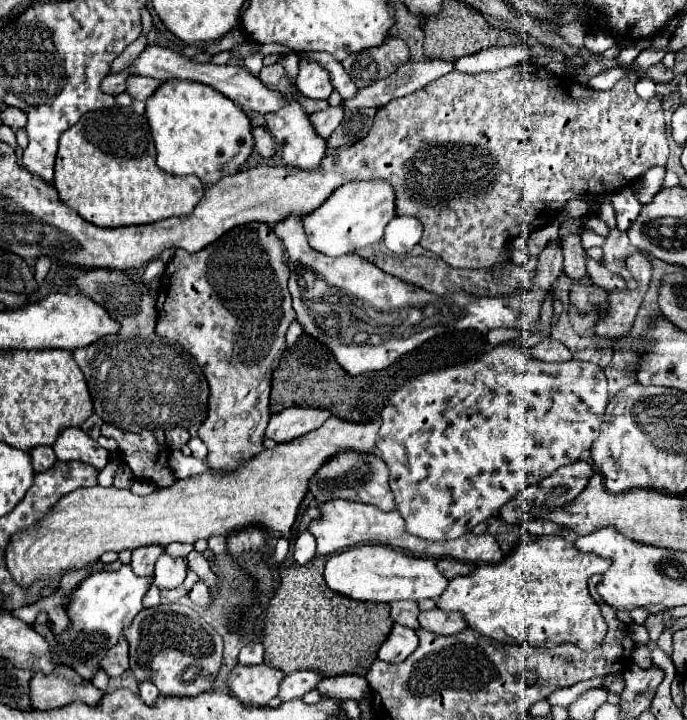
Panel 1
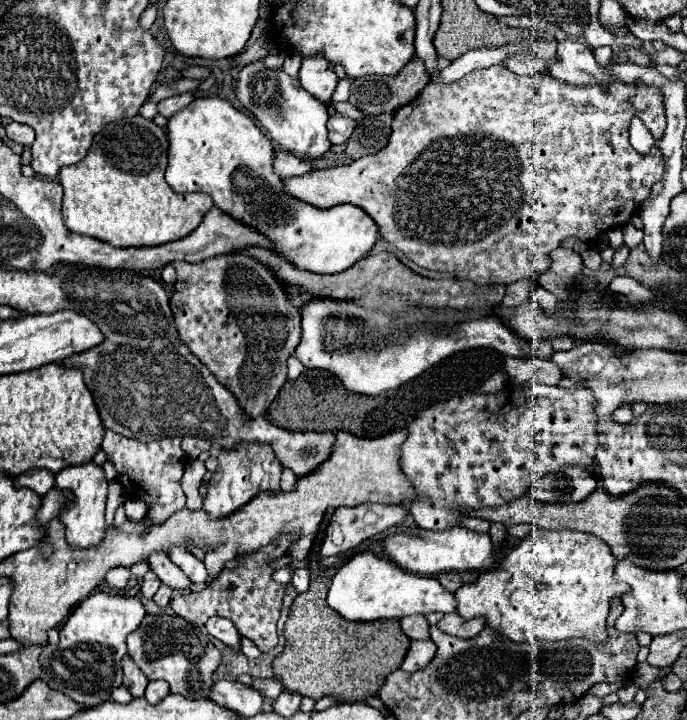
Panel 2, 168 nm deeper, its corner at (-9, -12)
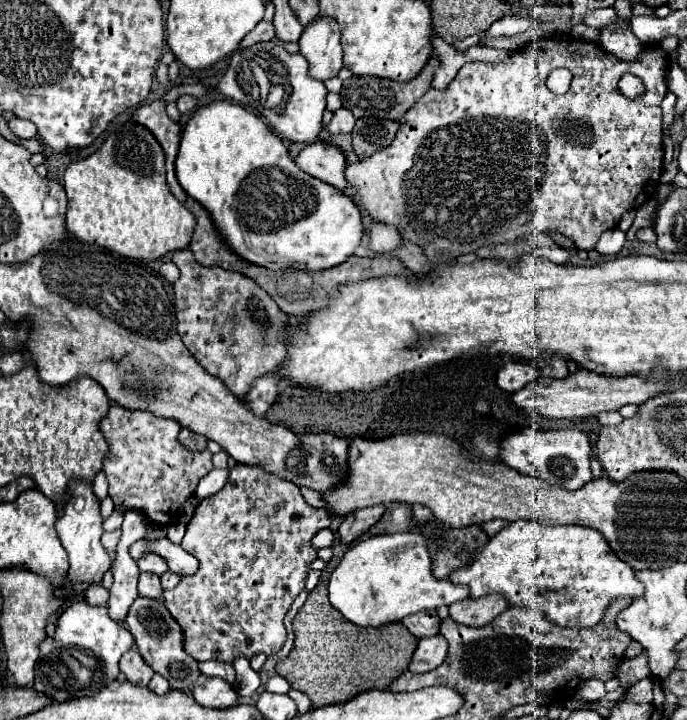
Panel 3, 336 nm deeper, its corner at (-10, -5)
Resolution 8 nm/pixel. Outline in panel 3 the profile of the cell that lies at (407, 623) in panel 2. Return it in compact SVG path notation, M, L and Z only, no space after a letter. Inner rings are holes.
M427 609L427 611L419 611L411 617L405 617L401 621L415 637L423 639L423 637L431 637L431 635L437 635L439 633L439 615L435 609Z

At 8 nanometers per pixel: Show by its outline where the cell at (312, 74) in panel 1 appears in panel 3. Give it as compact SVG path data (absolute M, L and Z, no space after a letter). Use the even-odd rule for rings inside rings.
M317 15L305 29L299 39L299 51L309 61L309 71L315 79L327 81L337 77L343 67L343 49L341 49L339 25L333 17Z

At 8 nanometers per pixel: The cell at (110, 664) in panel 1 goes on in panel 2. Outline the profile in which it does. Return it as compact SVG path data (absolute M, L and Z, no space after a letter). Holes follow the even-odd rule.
M126 656L124 664L122 664L122 668L124 668L124 682L122 684L128 688L128 692L132 696L144 696L144 690L148 686L148 678L140 672L140 668L136 664L128 664L128 662L130 662L130 658Z

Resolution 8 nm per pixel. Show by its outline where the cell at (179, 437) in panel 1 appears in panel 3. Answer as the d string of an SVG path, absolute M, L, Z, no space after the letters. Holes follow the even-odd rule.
M183 429L183 431L179 433L179 441L181 441L183 447L191 449L193 453L197 453L197 451L205 451L205 449L207 449L207 437L197 435L197 433L191 433L189 429Z

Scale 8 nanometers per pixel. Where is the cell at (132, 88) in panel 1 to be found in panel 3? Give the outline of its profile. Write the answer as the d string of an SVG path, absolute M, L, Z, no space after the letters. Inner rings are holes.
M181 95L177 99L177 105L179 105L181 113L189 113L189 111L193 111L193 109L199 107L199 101L195 97L191 97L191 95Z

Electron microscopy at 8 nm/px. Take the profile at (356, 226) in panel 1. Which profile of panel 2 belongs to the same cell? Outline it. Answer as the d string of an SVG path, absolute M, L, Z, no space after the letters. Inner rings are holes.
M196 98L186 108L178 110L172 118L168 118L168 168L166 168L166 182L176 192L204 192L212 196L214 204L242 220L258 228L262 234L272 236L274 248L282 252L296 268L318 272L318 274L338 274L358 260L368 256L368 252L380 240L380 228L374 224L368 212L354 204L334 206L330 210L310 208L310 204L302 204L298 200L290 200L282 192L280 178L272 170L272 156L274 148L272 142L260 132L260 128L240 110L236 110L230 100L224 98Z

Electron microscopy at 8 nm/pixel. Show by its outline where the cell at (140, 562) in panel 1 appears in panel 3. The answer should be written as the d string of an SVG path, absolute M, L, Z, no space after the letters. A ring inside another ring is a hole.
M141 573L139 575L139 595L141 597L161 597L163 587L159 583L159 575L151 575L151 573Z

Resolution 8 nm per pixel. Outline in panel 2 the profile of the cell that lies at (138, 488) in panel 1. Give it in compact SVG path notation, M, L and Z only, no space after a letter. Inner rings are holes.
M128 498L124 502L124 508L126 508L126 516L130 520L142 520L146 514L148 514L148 508L146 508L146 502L144 500L138 500L138 498Z

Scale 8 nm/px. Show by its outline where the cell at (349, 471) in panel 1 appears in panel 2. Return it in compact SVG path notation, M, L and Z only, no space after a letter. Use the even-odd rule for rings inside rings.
M360 504L354 508L348 506L340 506L334 510L328 528L324 532L324 540L320 544L320 554L322 556L334 556L340 554L344 550L350 550L354 546L358 546L360 542L364 542L370 536L376 536L396 524L402 524L406 520L408 512L402 504Z

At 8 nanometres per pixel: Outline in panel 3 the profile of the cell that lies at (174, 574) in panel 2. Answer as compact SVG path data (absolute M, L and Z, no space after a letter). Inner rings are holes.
M147 553L143 555L139 561L137 561L137 567L139 571L147 571L147 573L165 573L167 571L167 563L159 557L159 555L153 555L153 553Z

